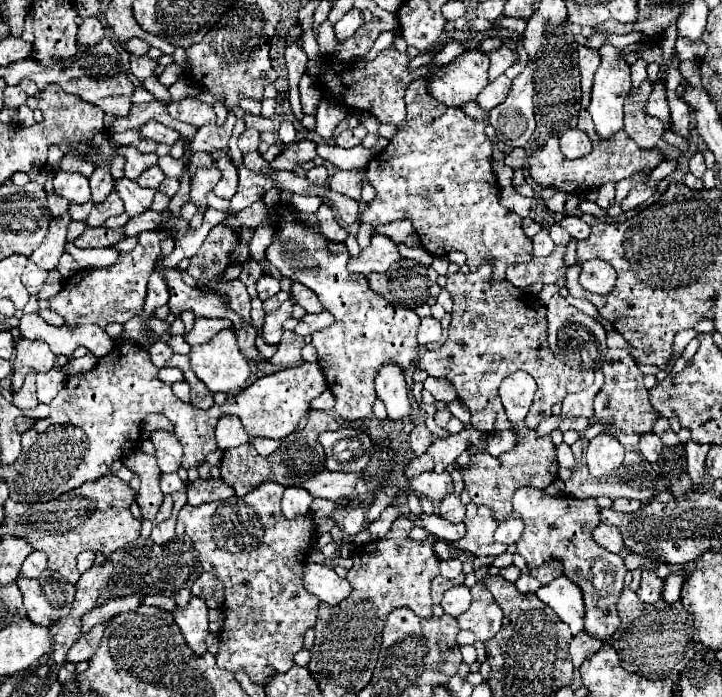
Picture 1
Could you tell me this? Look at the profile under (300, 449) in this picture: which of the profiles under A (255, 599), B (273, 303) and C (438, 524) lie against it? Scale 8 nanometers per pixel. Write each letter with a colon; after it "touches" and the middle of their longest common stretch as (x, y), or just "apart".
A: touches (257, 486)
B: apart
C: apart

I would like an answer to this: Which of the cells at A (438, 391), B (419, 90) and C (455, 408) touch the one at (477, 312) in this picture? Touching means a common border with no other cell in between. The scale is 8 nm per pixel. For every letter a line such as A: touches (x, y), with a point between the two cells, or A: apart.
A: touches (447, 380)
B: touches (495, 279)
C: touches (467, 408)

